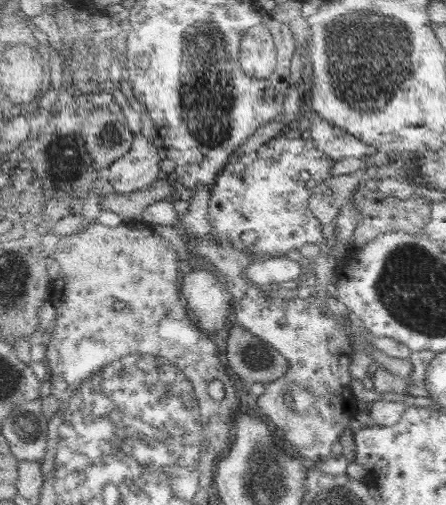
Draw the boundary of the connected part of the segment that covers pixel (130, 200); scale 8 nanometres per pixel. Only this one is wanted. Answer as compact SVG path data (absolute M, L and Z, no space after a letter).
M162 175L153 185L129 195L106 194L102 198L102 204L105 209L111 209L125 221L131 218L141 221L149 205L170 198L173 191L174 187L171 182L167 180L166 175Z

